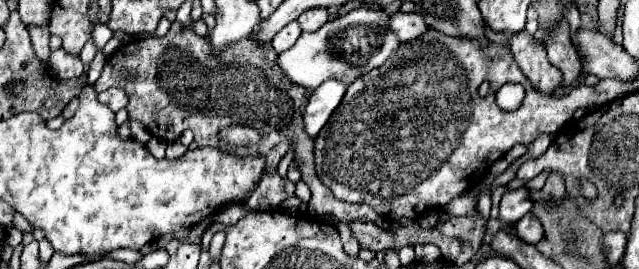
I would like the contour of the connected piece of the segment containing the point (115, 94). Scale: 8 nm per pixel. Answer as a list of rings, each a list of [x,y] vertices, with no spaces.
[[[110,88],[99,93],[98,100],[103,104],[107,104],[113,112],[117,112],[117,110],[127,106],[127,94],[123,90],[119,90],[119,88]]]

